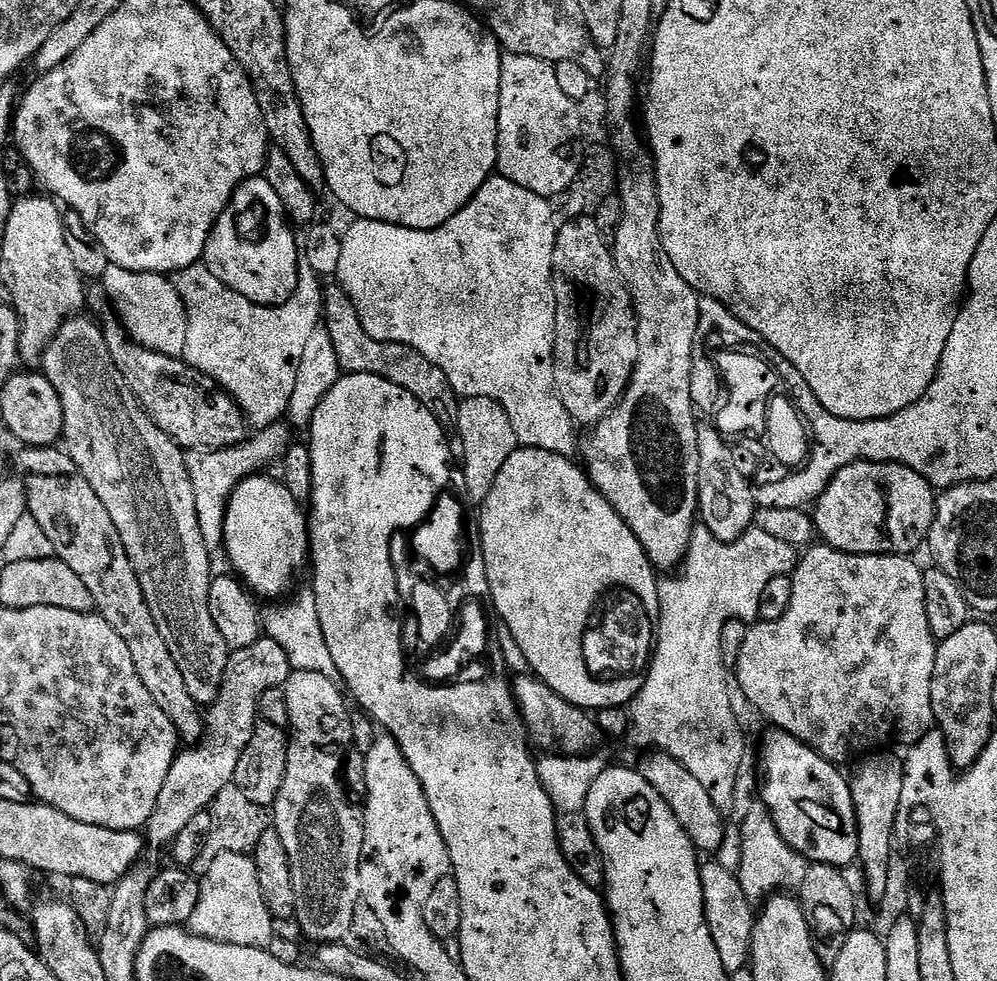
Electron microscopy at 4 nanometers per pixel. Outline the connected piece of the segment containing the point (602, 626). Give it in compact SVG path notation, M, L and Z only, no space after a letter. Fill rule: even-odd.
M632 592L630 598L620 600L612 612L608 612L606 608L592 628L588 624L584 626L588 628L585 633L588 640L581 642L580 652L584 652L584 668L588 668L588 676L592 676L596 684L616 684L616 680L636 680L636 684L646 682L647 671L654 655L654 626L646 626L644 620L647 616L640 616L638 608L642 605L644 602L638 602Z

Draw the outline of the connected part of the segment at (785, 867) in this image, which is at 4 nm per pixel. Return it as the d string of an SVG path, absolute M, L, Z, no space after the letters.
M758 806L749 812L740 833L743 838L743 860L740 863L738 879L750 900L764 900L777 890L796 890L792 888L799 889L805 885L810 869L809 861L798 855L781 838L771 813L765 807Z

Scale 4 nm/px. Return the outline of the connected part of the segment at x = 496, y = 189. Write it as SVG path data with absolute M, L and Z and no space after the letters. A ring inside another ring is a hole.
M494 174L480 187L478 194L474 194L472 201L464 207L454 218L450 218L440 228L432 232L419 232L413 228L399 228L396 224L387 224L381 220L357 219L356 225L347 233L343 233L344 250L342 262L338 273L339 287L350 298L350 302L356 307L358 318L366 331L371 332L378 342L387 344L405 344L414 350L421 352L430 362L434 362L446 374L457 397L469 400L470 398L490 398L498 402L510 414L510 420L516 431L517 445L525 448L537 448L553 452L559 456L571 457L572 451L577 451L578 436L574 421L566 406L563 404L561 389L556 382L556 368L558 362L554 358L557 346L554 340L554 328L556 320L556 300L552 289L555 266L556 234L558 231L558 219L552 213L552 208L547 199L530 190L522 190L514 182L510 182L505 176Z

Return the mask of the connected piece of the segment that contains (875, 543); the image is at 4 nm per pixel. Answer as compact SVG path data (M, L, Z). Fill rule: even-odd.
M858 460L843 468L815 501L814 523L819 539L839 552L911 557L927 541L937 511L937 489L922 474L904 464Z

